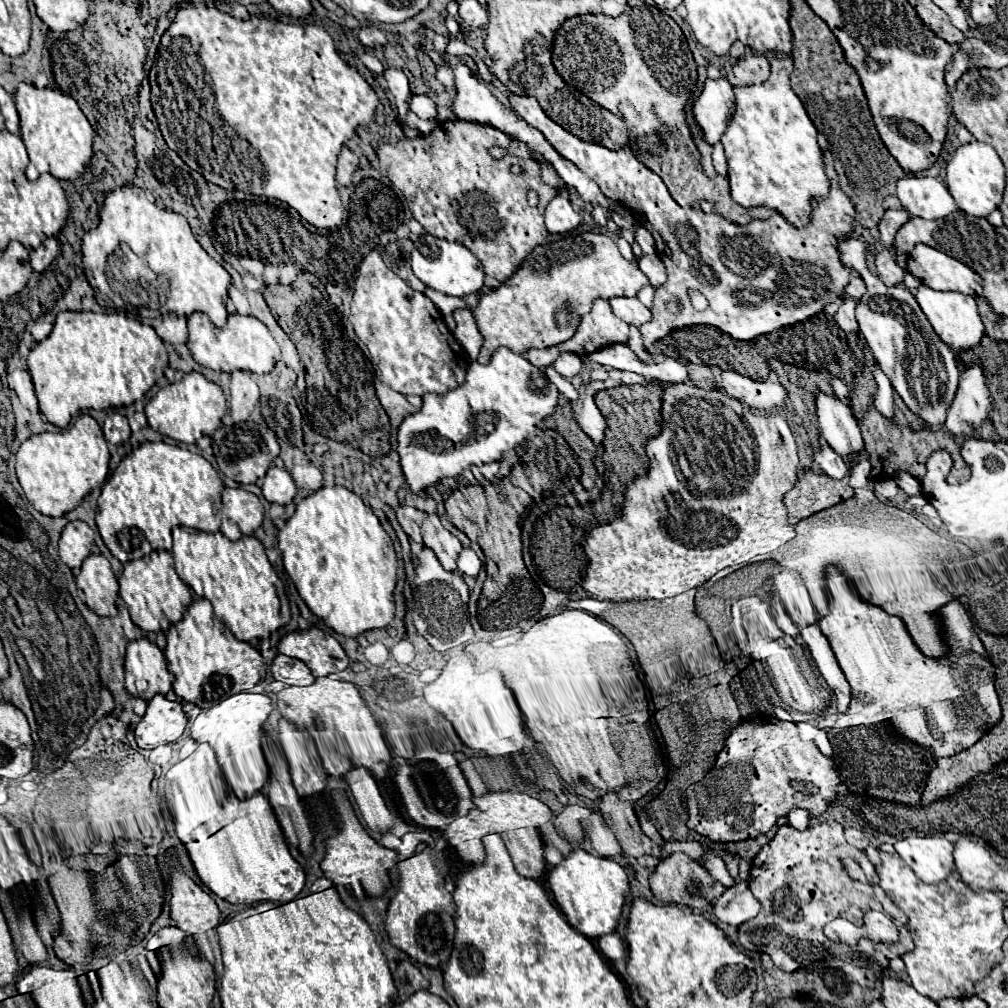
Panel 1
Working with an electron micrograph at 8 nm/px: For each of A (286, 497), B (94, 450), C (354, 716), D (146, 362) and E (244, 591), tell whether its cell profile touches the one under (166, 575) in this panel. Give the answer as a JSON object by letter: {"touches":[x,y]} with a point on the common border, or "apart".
{"A":"apart","B":"apart","C":"apart","D":"apart","E":{"touches":[179,575]}}

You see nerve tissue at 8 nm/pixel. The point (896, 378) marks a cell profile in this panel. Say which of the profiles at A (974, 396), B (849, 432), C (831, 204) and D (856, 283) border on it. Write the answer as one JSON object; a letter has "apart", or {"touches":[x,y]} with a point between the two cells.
{"A":{"touches":[953,398]},"B":"apart","C":{"touches":[840,253]},"D":{"touches":[864,284]}}

